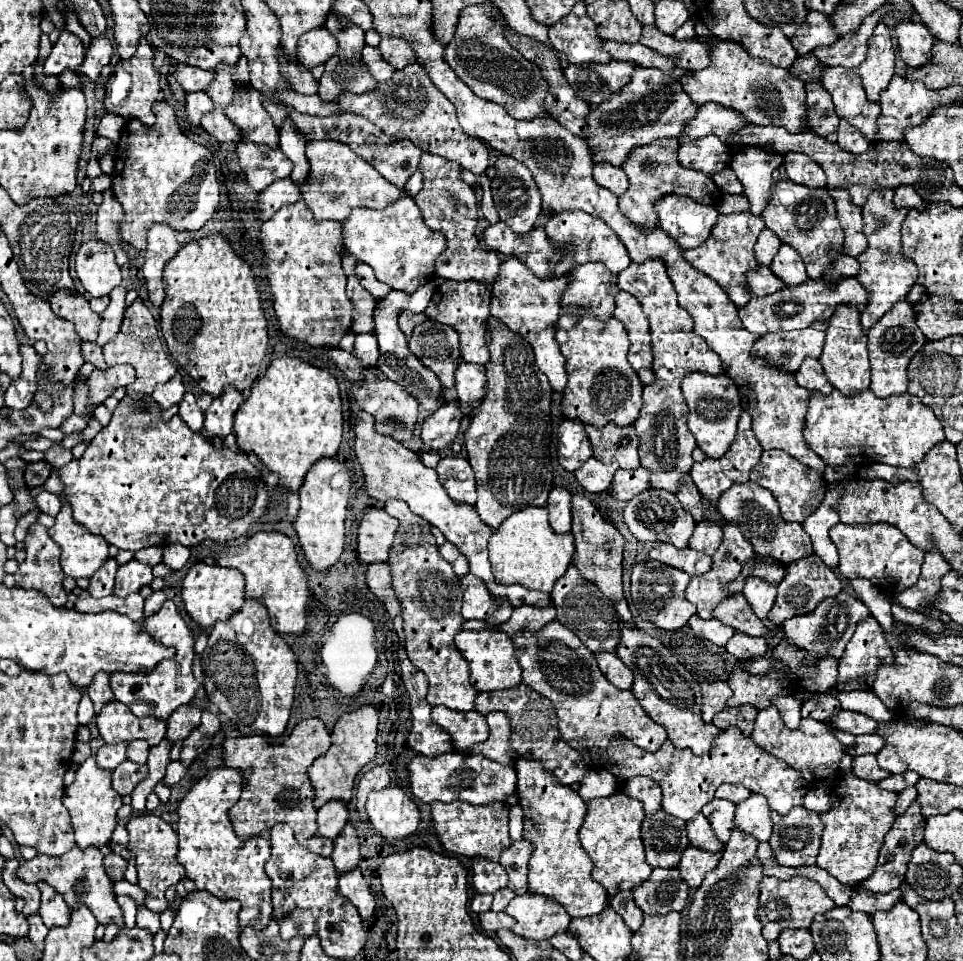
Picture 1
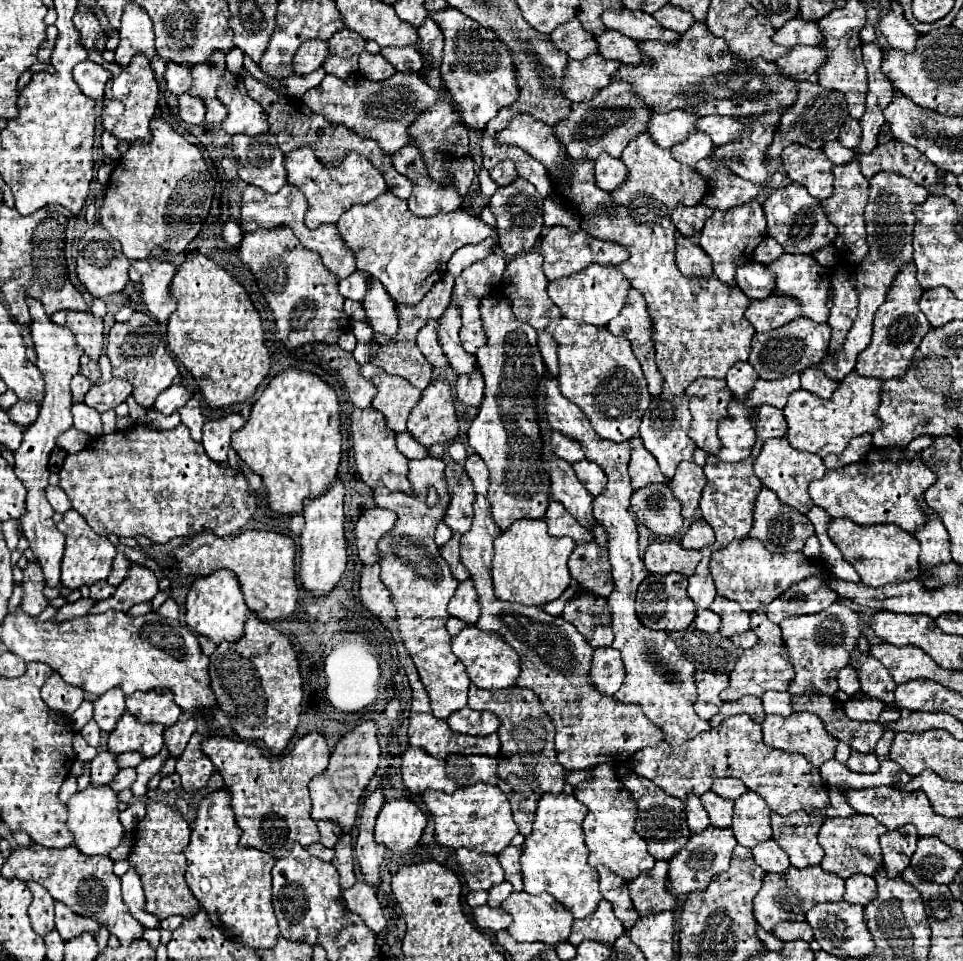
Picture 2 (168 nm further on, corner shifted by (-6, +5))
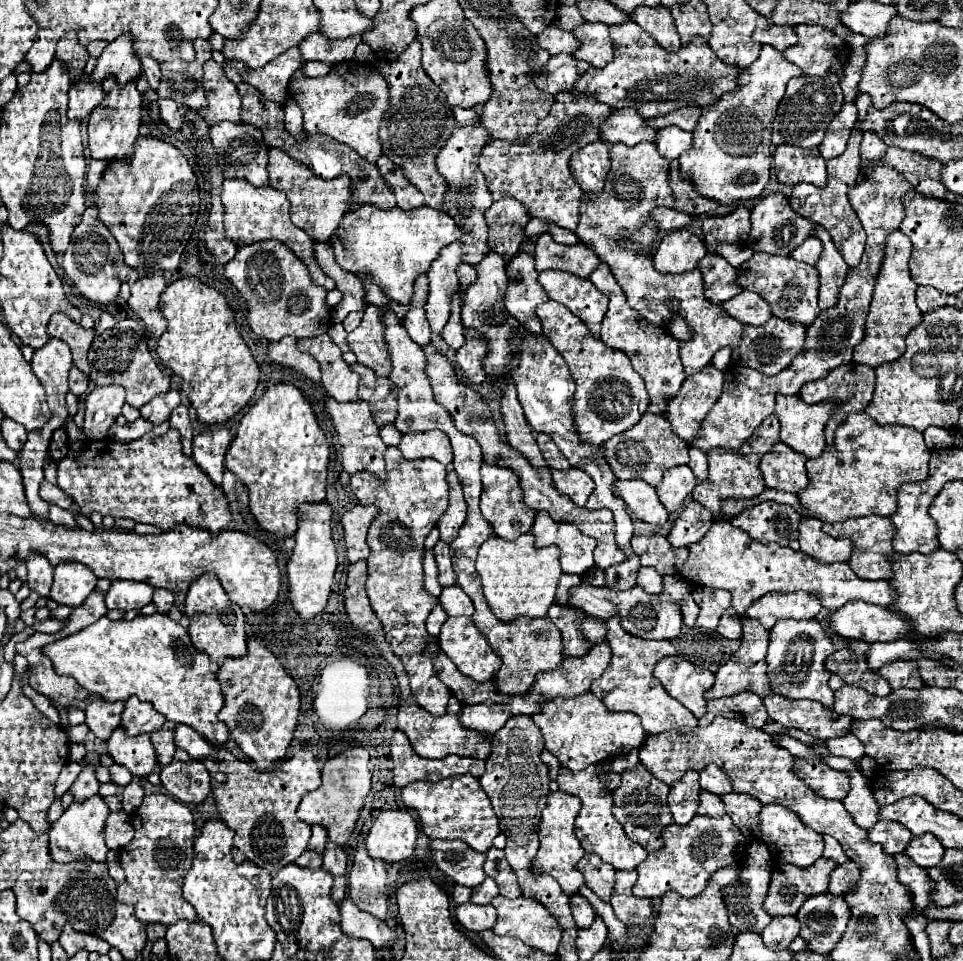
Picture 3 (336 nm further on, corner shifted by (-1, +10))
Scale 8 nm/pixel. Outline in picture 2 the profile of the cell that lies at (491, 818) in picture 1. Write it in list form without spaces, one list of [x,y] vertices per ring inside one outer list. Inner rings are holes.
[[[474,784],[474,786],[460,788],[454,794],[428,790],[422,796],[422,800],[426,802],[430,814],[434,816],[436,822],[434,838],[442,846],[448,848],[464,846],[484,854],[500,854],[500,850],[504,850],[510,844],[510,840],[518,834],[518,826],[512,820],[508,798],[498,786]]]

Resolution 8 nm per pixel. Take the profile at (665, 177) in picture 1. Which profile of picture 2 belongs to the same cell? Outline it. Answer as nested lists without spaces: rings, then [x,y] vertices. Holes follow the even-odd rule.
[[[648,134],[632,138],[620,160],[628,168],[628,180],[612,192],[618,216],[612,220],[606,212],[600,212],[598,216],[582,218],[582,226],[590,236],[618,242],[632,254],[630,260],[620,264],[620,270],[648,302],[648,312],[654,322],[656,366],[664,376],[660,398],[652,398],[642,418],[640,438],[644,448],[658,460],[662,474],[672,480],[676,466],[690,460],[696,450],[696,444],[688,438],[692,416],[686,386],[700,376],[726,378],[732,364],[748,358],[754,328],[744,318],[744,310],[750,300],[736,286],[726,286],[716,280],[714,274],[708,278],[688,278],[674,262],[676,226],[672,226],[670,214],[682,202],[686,206],[698,204],[710,188],[706,178],[694,168],[676,162],[672,152],[656,146]]]

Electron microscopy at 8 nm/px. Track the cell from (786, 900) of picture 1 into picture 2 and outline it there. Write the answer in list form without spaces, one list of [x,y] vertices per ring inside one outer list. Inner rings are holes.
[[[808,866],[808,868],[788,868],[784,874],[766,874],[764,884],[760,892],[754,898],[754,914],[760,926],[766,932],[772,932],[776,924],[784,920],[802,922],[804,914],[820,904],[820,902],[840,902],[844,896],[844,880],[836,874],[824,872],[820,866]]]

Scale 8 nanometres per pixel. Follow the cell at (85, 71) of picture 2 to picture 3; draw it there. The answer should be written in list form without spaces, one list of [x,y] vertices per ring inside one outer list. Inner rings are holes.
[[[81,79],[71,85],[69,89],[69,107],[67,107],[67,119],[83,121],[91,111],[103,101],[105,93],[101,85],[89,83],[89,79]]]

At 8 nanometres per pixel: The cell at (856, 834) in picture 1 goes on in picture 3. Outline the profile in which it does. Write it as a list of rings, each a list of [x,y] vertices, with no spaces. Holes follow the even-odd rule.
[[[825,835],[823,839],[825,839],[825,851],[823,851],[823,857],[825,857],[825,859],[833,859],[833,861],[837,861],[837,863],[849,861],[849,857],[845,855],[845,851],[841,849],[841,845],[837,845],[837,841],[835,841],[833,837]]]

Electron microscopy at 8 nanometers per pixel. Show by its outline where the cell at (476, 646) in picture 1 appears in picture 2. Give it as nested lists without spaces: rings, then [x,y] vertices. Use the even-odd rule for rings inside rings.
[[[468,626],[468,630],[462,630],[456,638],[452,638],[452,652],[464,662],[466,672],[478,688],[484,690],[502,690],[516,686],[516,678],[520,676],[520,656],[500,634],[496,632],[484,632],[476,626]]]

